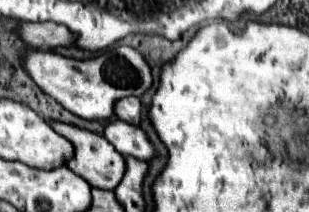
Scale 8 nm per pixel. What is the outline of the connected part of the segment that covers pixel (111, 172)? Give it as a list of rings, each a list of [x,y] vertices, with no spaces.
[[[48,119],[48,121],[68,141],[74,141],[74,157],[70,157],[70,161],[66,161],[68,169],[74,169],[74,173],[78,173],[80,177],[86,177],[86,181],[90,181],[90,185],[98,187],[98,189],[110,189],[112,191],[114,185],[118,185],[122,181],[124,171],[126,171],[124,157],[102,135],[92,133],[88,129],[68,125],[68,123],[62,123],[62,121],[54,121],[54,119]]]

